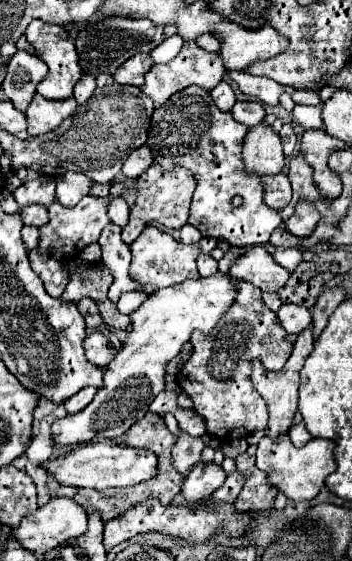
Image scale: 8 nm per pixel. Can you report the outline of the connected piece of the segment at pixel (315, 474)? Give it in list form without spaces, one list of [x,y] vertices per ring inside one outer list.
[[[288,435],[278,437],[278,439],[262,437],[262,441],[258,443],[258,451],[256,451],[256,465],[262,471],[266,471],[268,483],[272,483],[288,499],[310,501],[320,493],[324,479],[336,469],[332,449],[334,449],[334,441],[330,439],[310,439],[304,447],[298,449],[292,445]]]

